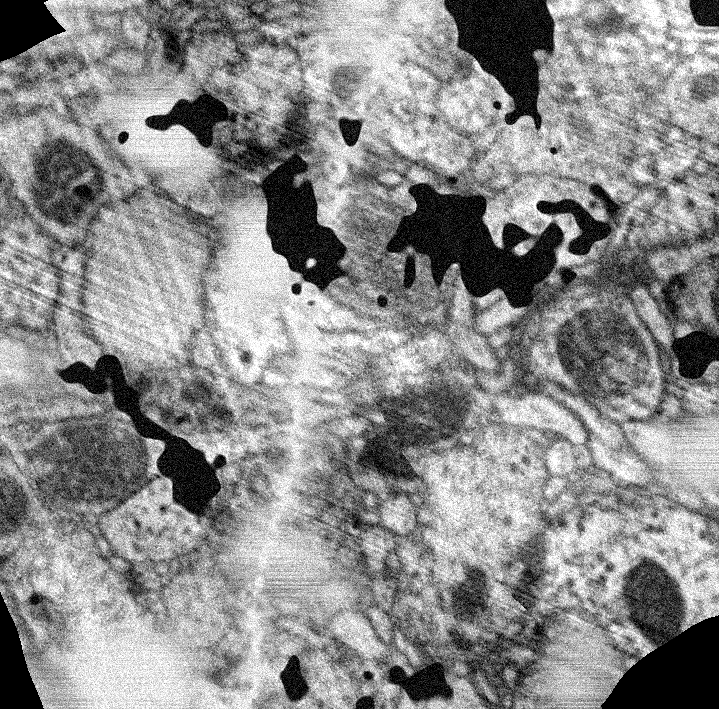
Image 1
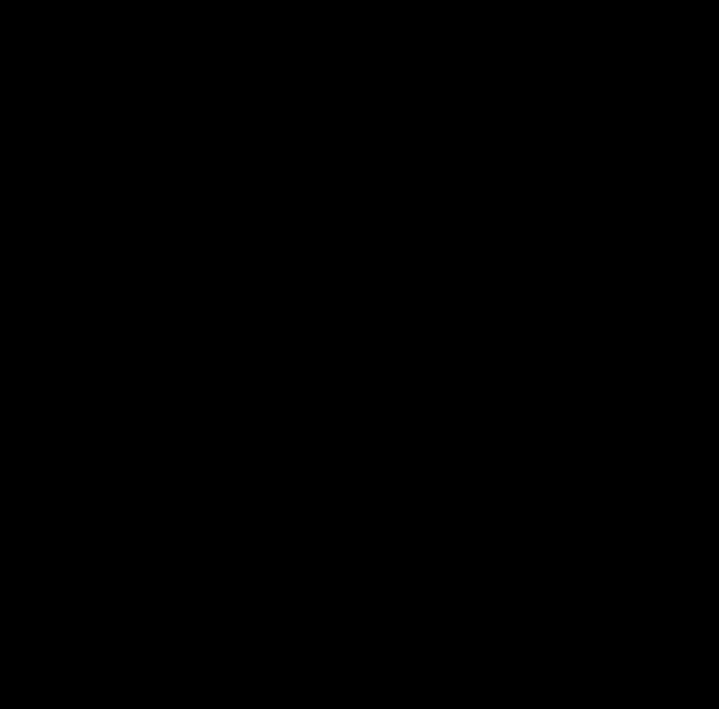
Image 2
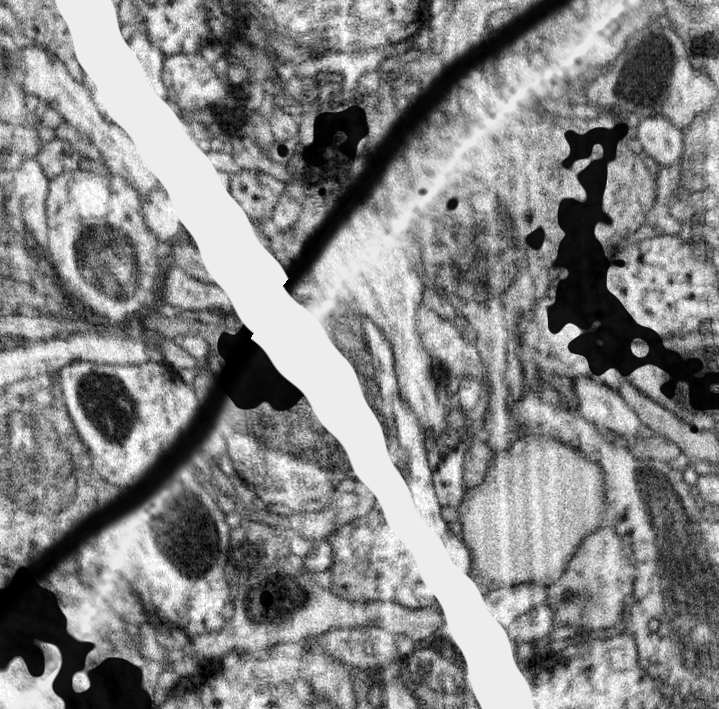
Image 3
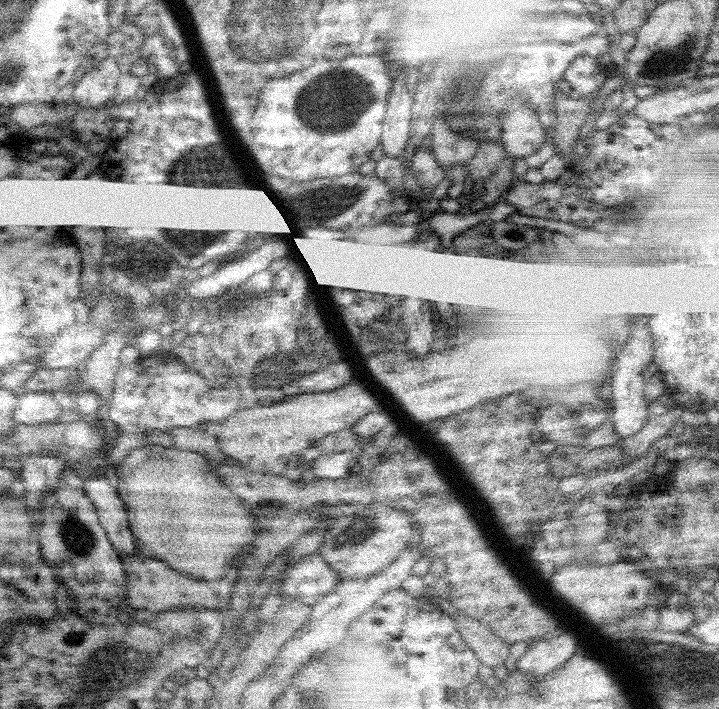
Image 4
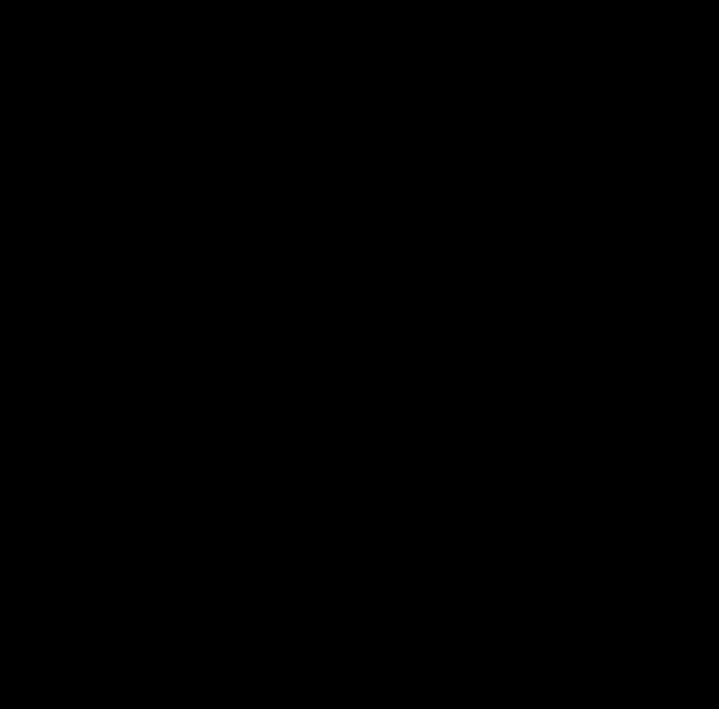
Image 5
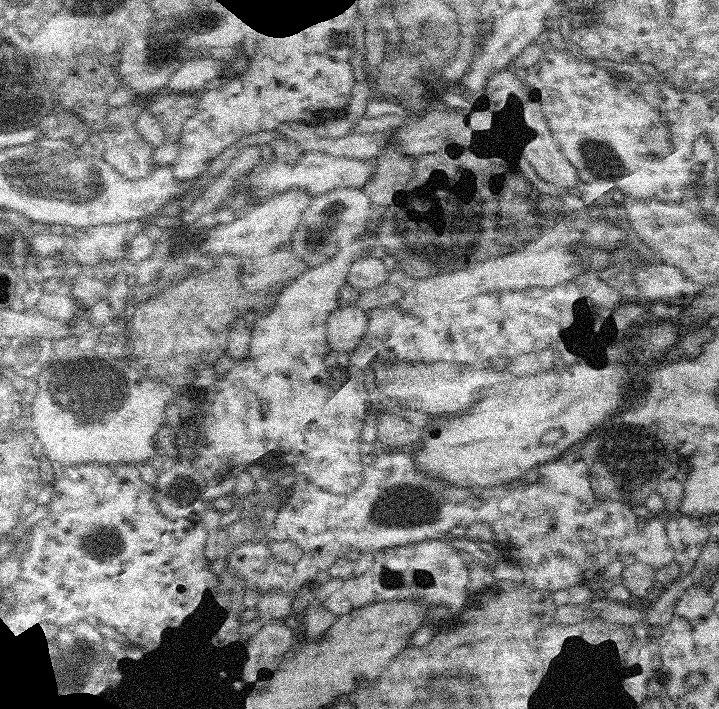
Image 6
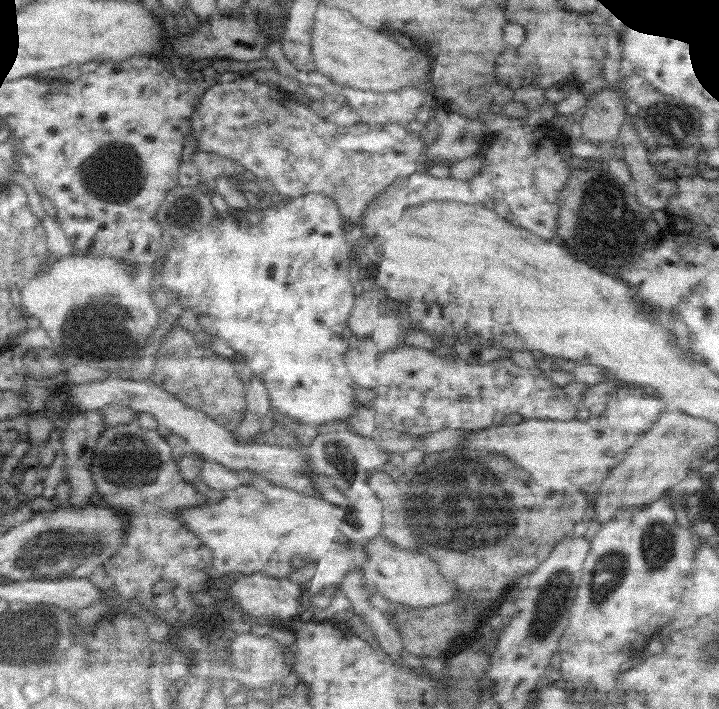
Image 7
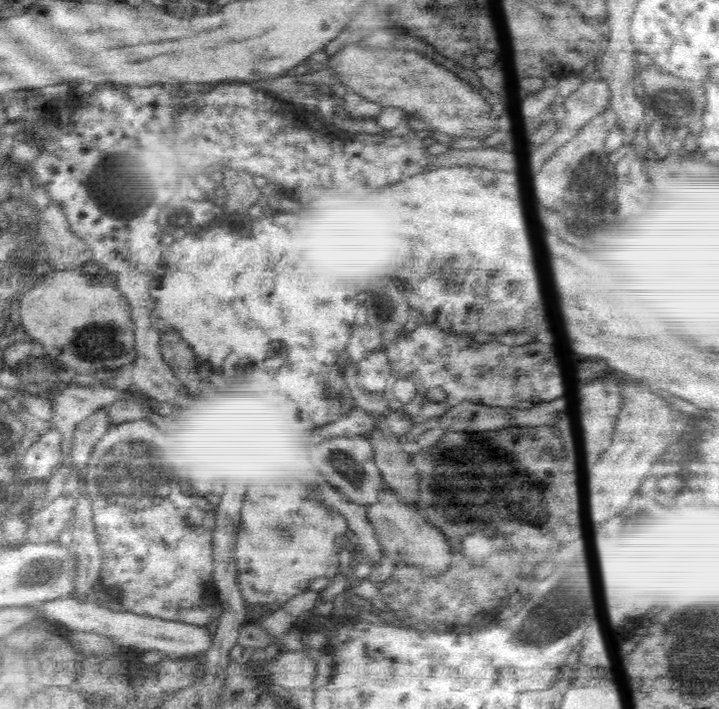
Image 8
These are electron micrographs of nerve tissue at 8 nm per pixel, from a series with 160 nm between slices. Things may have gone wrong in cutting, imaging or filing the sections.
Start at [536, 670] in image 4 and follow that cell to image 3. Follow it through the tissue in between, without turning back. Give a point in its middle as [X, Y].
[662, 138]

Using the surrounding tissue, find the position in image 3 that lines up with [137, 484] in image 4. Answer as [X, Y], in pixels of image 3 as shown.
[500, 564]

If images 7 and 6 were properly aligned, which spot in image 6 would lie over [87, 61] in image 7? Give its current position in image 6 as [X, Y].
[115, 638]

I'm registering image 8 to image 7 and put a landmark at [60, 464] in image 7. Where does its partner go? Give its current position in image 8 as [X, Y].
[60, 480]

